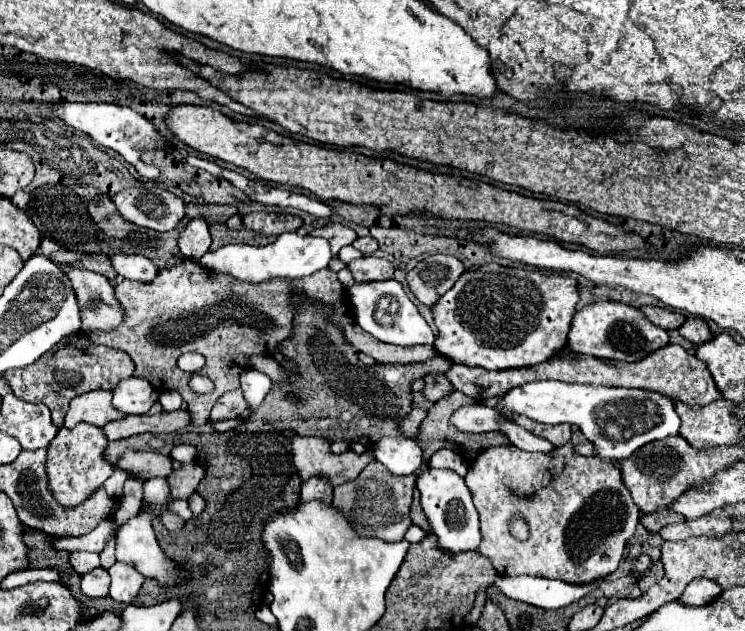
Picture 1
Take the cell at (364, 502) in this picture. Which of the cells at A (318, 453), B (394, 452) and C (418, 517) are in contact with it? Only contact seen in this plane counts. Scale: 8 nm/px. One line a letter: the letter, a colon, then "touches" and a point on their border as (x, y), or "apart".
A: touches (354, 478)
B: touches (391, 472)
C: touches (410, 506)

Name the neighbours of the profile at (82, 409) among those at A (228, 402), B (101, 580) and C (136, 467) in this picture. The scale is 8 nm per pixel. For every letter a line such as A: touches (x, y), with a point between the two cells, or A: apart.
A: apart
B: apart
C: apart

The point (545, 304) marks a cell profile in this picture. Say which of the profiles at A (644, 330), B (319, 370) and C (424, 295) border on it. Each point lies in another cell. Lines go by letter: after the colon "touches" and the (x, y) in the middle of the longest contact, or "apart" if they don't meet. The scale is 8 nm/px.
A: touches (569, 329)
B: touches (446, 357)
C: touches (449, 289)

